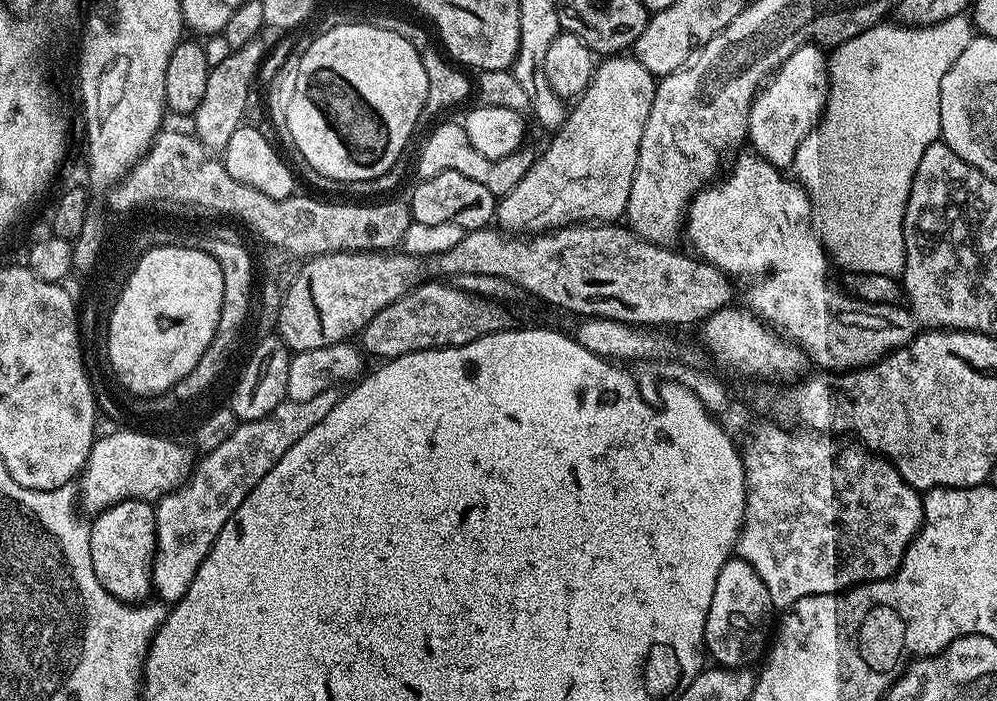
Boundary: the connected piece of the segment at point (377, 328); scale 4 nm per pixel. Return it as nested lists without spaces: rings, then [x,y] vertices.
[[[425,282],[413,292],[390,302],[390,306],[378,310],[378,314],[374,314],[374,318],[370,318],[368,325],[358,333],[358,344],[367,355],[369,352],[372,356],[380,356],[381,361],[422,350],[466,346],[509,327],[510,321],[499,310],[493,303],[451,288],[446,282]]]

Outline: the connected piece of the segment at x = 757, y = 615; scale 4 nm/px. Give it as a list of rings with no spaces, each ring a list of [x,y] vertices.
[[[730,558],[718,570],[708,613],[704,618],[702,648],[705,653],[708,651],[716,659],[713,661],[719,667],[725,670],[744,668],[751,660],[761,659],[766,648],[766,640],[764,644],[766,603],[764,583],[744,560]]]

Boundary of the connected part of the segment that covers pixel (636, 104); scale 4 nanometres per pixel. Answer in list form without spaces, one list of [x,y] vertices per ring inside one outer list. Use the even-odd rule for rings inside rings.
[[[630,54],[609,55],[601,59],[595,65],[586,90],[571,105],[562,126],[555,129],[553,136],[556,137],[545,146],[544,153],[536,161],[533,159],[529,163],[522,182],[518,182],[518,186],[514,186],[514,190],[505,196],[499,197],[495,223],[509,234],[539,234],[574,224],[612,224],[619,221],[629,198],[642,130],[654,102],[657,83],[657,77],[651,76]]]

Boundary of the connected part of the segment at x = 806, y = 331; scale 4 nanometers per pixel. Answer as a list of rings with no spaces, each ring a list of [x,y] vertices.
[[[745,150],[733,162],[732,169],[726,172],[692,197],[686,209],[686,223],[682,232],[688,235],[688,244],[693,248],[691,251],[701,261],[729,277],[737,276],[744,283],[748,291],[746,308],[752,316],[780,339],[798,346],[801,353],[811,363],[813,360],[820,370],[863,368],[866,364],[875,364],[880,357],[908,343],[910,332],[902,325],[887,320],[880,313],[883,311],[847,312],[835,304],[836,296],[827,280],[830,260],[814,235],[808,197],[795,179],[788,177],[787,180],[784,177],[787,175],[782,174],[781,169],[766,163],[751,150]]]

